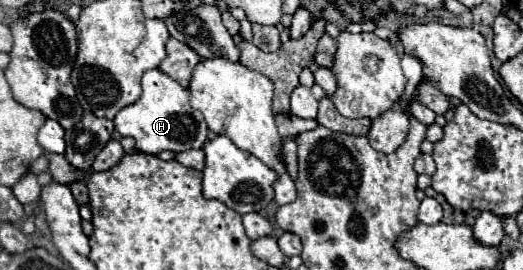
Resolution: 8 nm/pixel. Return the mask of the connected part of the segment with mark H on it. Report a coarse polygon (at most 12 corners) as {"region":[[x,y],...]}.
{"region":[[159,69],[121,109],[115,129],[137,151],[199,149],[207,141],[189,91]]}

